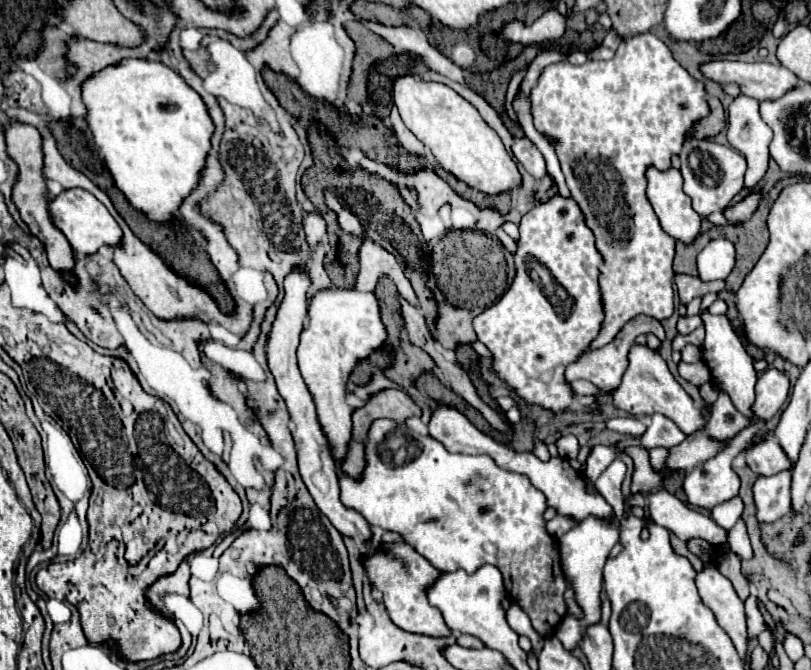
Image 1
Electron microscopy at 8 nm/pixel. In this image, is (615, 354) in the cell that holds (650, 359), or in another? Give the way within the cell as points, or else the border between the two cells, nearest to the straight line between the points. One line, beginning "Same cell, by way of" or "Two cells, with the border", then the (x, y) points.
Two cells, with the border (610, 401), (610, 393), (619, 387), (622, 376), (628, 367), (628, 352), (635, 344)

